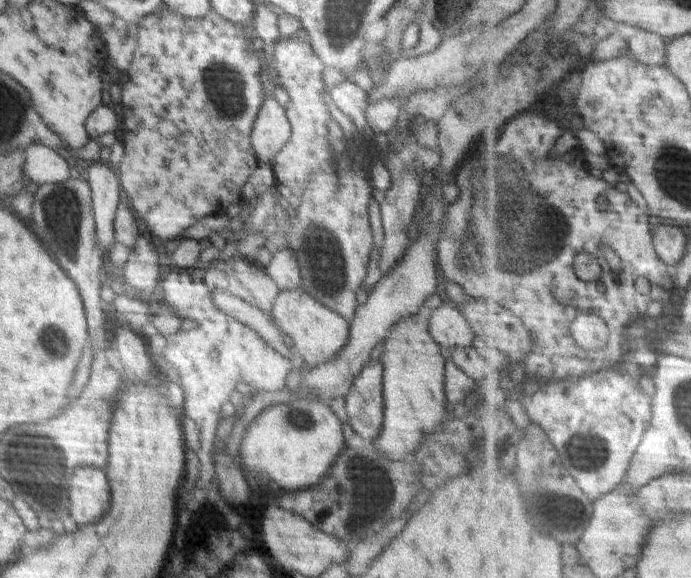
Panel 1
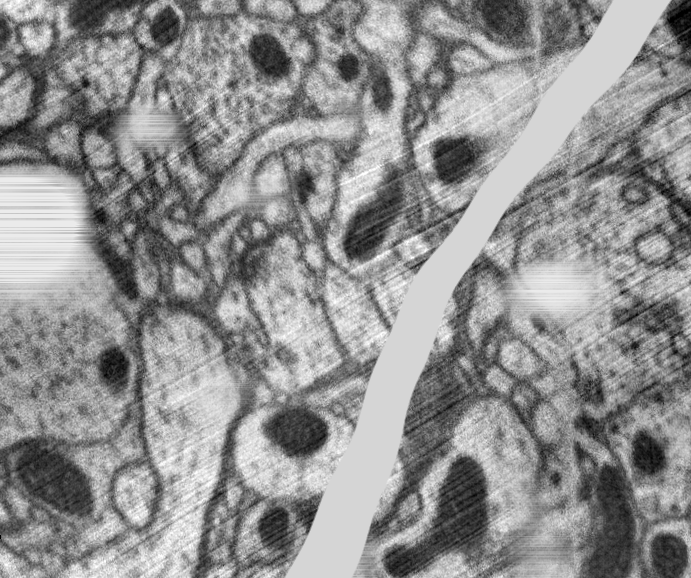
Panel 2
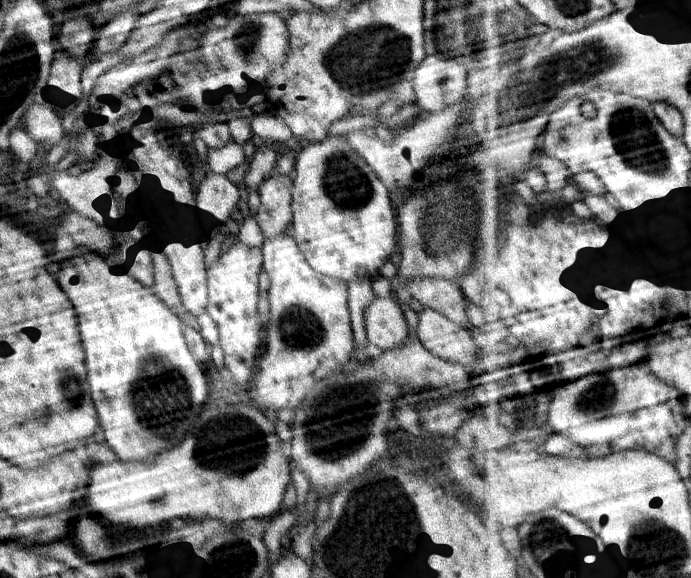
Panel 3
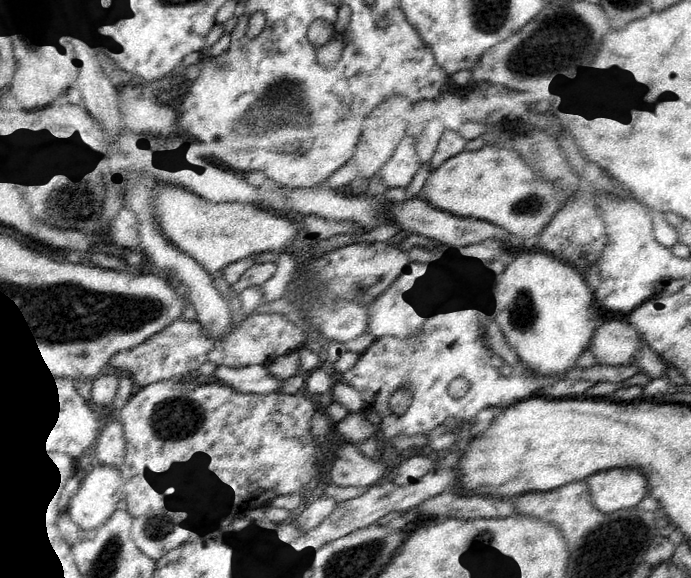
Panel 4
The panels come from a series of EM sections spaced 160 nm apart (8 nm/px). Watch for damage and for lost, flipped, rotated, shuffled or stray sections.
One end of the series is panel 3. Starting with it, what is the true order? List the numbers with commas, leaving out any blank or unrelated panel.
3, 2, 4, 1

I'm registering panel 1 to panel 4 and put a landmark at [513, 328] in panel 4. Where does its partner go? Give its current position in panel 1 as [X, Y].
[264, 419]

